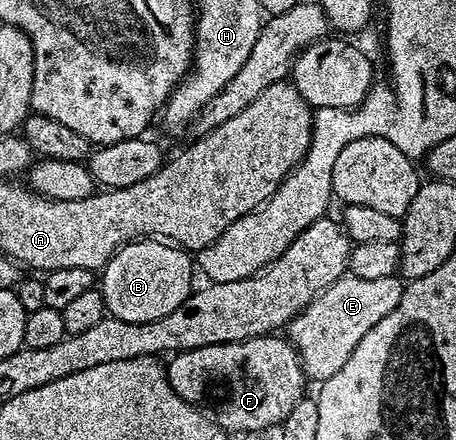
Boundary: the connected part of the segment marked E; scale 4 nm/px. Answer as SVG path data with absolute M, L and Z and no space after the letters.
M396 274L381 276L378 280L345 276L330 284L305 310L295 314L287 324L286 337L298 352L305 375L309 379L316 378L317 383L334 376L334 372L350 360L350 352L358 348L358 340L362 340L378 320L398 308L404 287L405 283Z

